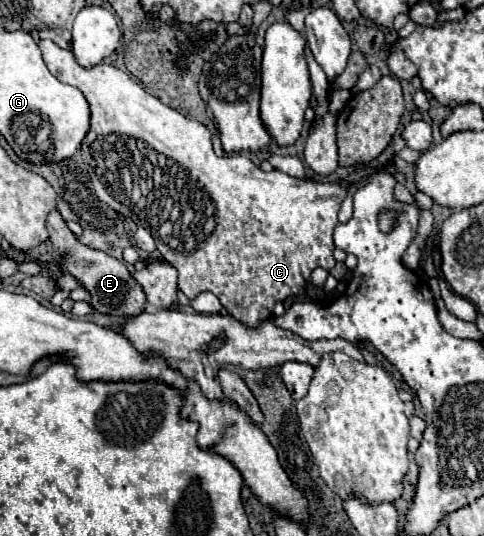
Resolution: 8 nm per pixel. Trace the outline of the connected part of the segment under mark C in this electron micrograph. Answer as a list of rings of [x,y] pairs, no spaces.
[[[40,40],[40,50],[44,56],[44,62],[48,66],[48,70],[64,84],[76,86],[78,90],[82,90],[82,94],[86,96],[88,104],[90,104],[90,114],[92,114],[92,124],[88,130],[88,136],[82,142],[80,154],[82,160],[88,168],[88,174],[92,178],[92,188],[94,194],[98,196],[98,200],[102,200],[104,204],[108,204],[110,208],[114,208],[116,212],[120,212],[122,216],[130,218],[132,222],[136,222],[138,226],[146,228],[154,240],[156,240],[156,248],[162,254],[162,258],[166,262],[170,262],[176,270],[178,270],[178,288],[192,300],[196,298],[202,290],[208,290],[212,294],[218,296],[218,300],[222,302],[222,306],[228,310],[230,316],[234,316],[238,322],[254,328],[260,322],[268,320],[272,316],[274,310],[274,302],[284,302],[290,296],[298,296],[304,292],[306,282],[310,280],[310,274],[316,266],[322,266],[326,270],[334,268],[334,258],[332,258],[332,250],[334,250],[334,242],[332,242],[332,232],[338,224],[338,210],[340,204],[346,196],[346,188],[342,188],[336,182],[316,182],[316,180],[298,180],[292,178],[280,170],[272,170],[272,172],[264,172],[260,166],[252,164],[252,160],[244,154],[230,154],[230,156],[222,156],[218,158],[212,150],[212,140],[210,140],[210,132],[204,124],[196,122],[196,120],[188,120],[182,114],[178,114],[176,110],[172,110],[170,106],[162,104],[158,98],[150,96],[138,82],[134,82],[124,70],[112,66],[112,64],[96,64],[94,68],[82,68],[76,62],[76,56],[70,48],[60,48],[58,44],[54,44],[52,40]]]

